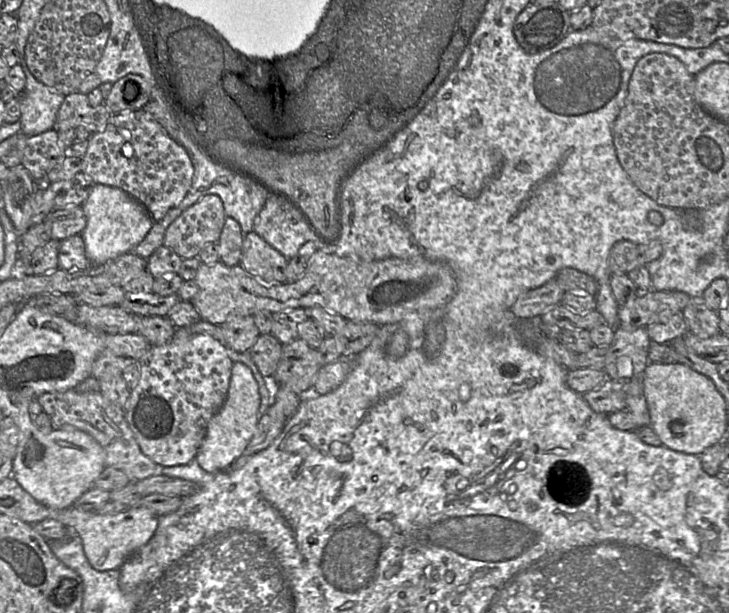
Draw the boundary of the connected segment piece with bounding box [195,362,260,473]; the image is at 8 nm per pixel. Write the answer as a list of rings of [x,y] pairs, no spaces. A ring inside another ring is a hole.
[[[235,362],[225,402],[208,423],[205,437],[195,457],[203,470],[215,473],[227,469],[241,457],[257,428],[259,407],[259,387],[251,369],[241,362]]]

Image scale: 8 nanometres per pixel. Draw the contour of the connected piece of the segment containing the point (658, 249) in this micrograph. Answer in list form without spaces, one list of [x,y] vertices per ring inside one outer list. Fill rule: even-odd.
[[[622,240],[612,247],[608,267],[611,274],[627,274],[637,267],[646,266],[659,259],[662,252],[663,247],[658,240],[653,240],[648,244]]]

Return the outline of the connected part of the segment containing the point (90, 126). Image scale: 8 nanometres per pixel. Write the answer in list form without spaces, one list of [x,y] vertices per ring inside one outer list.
[[[75,92],[65,97],[58,111],[56,130],[83,127],[93,134],[99,133],[112,116],[104,103],[93,107],[86,94]]]

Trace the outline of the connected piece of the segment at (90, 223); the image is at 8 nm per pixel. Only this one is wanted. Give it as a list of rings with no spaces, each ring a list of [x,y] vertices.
[[[95,184],[82,205],[87,225],[80,234],[86,254],[94,266],[103,266],[133,252],[151,230],[154,221],[146,208],[122,189]]]

